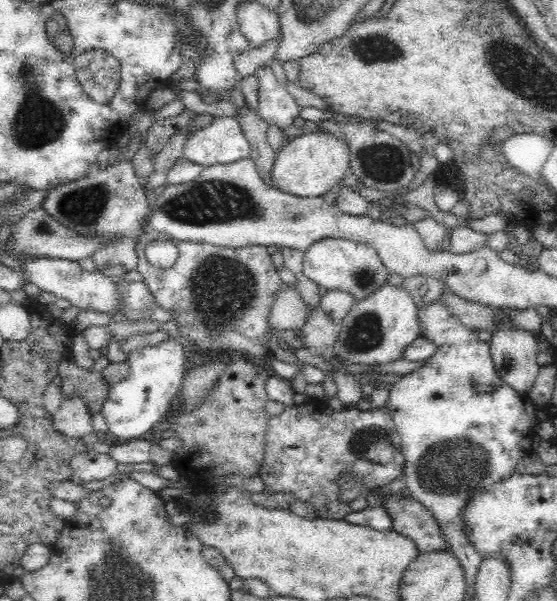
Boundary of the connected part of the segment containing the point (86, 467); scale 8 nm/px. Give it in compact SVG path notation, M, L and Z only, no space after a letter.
M91 449L73 456L70 463L74 478L82 482L104 480L117 470L116 465L117 462L107 454L99 454Z

